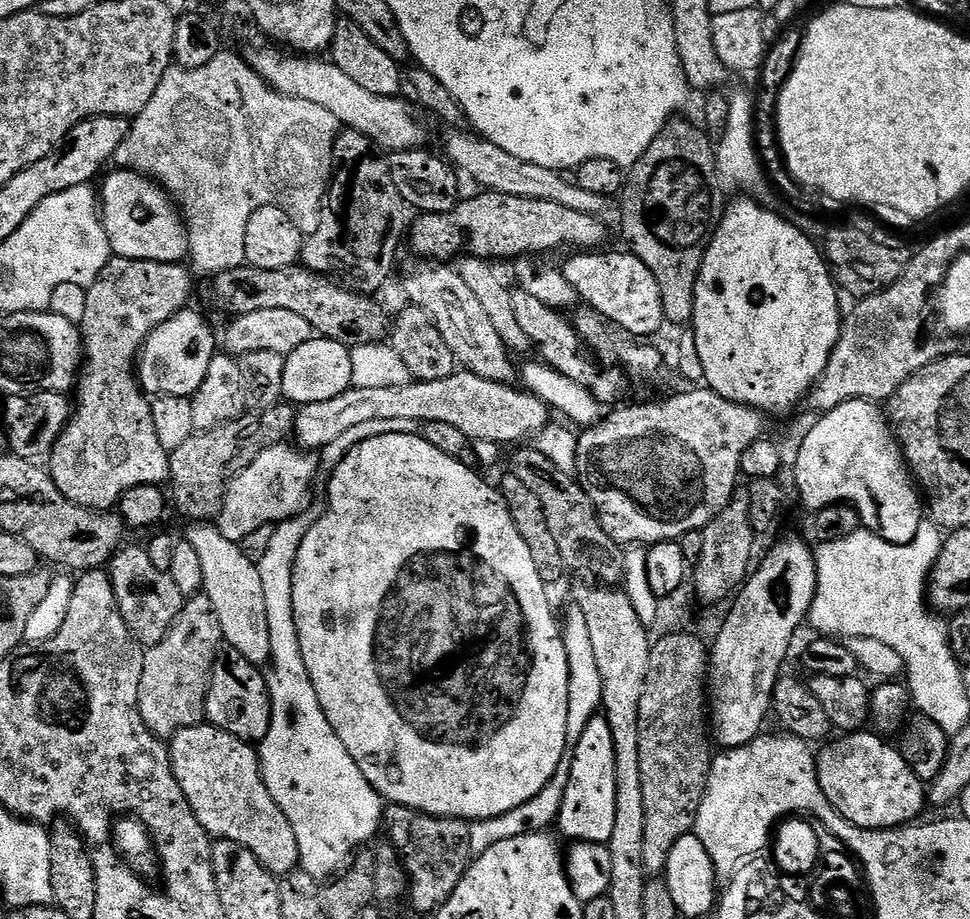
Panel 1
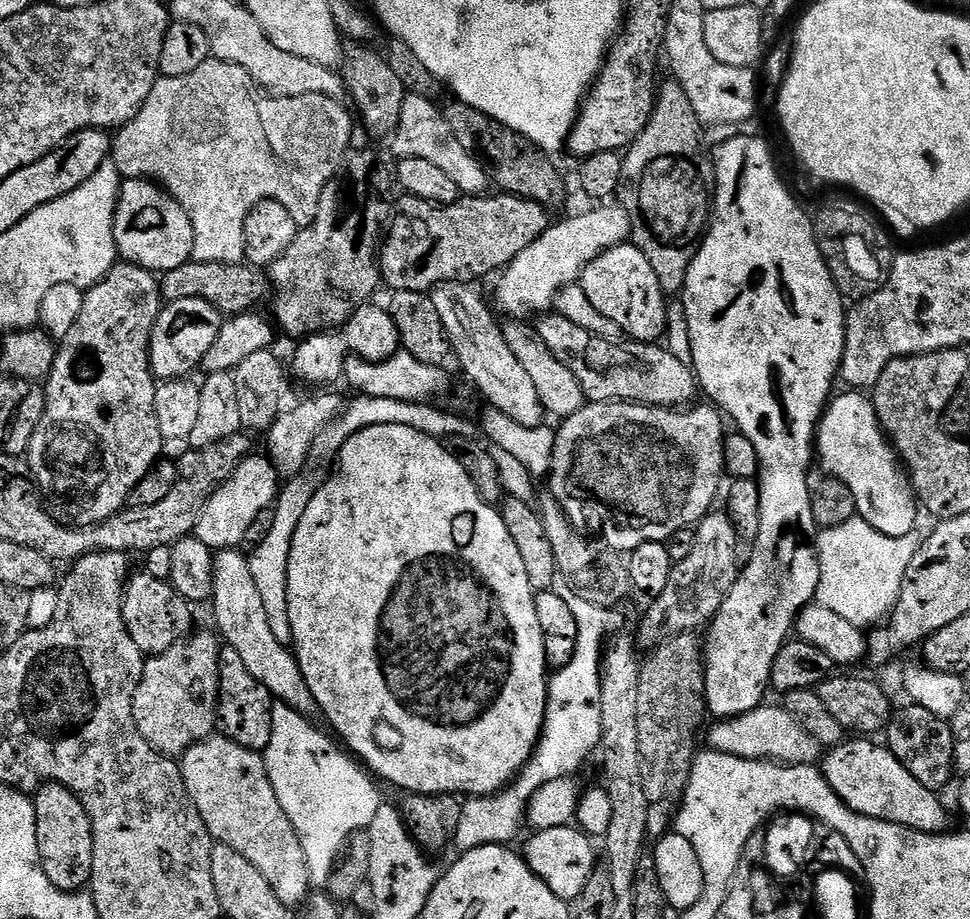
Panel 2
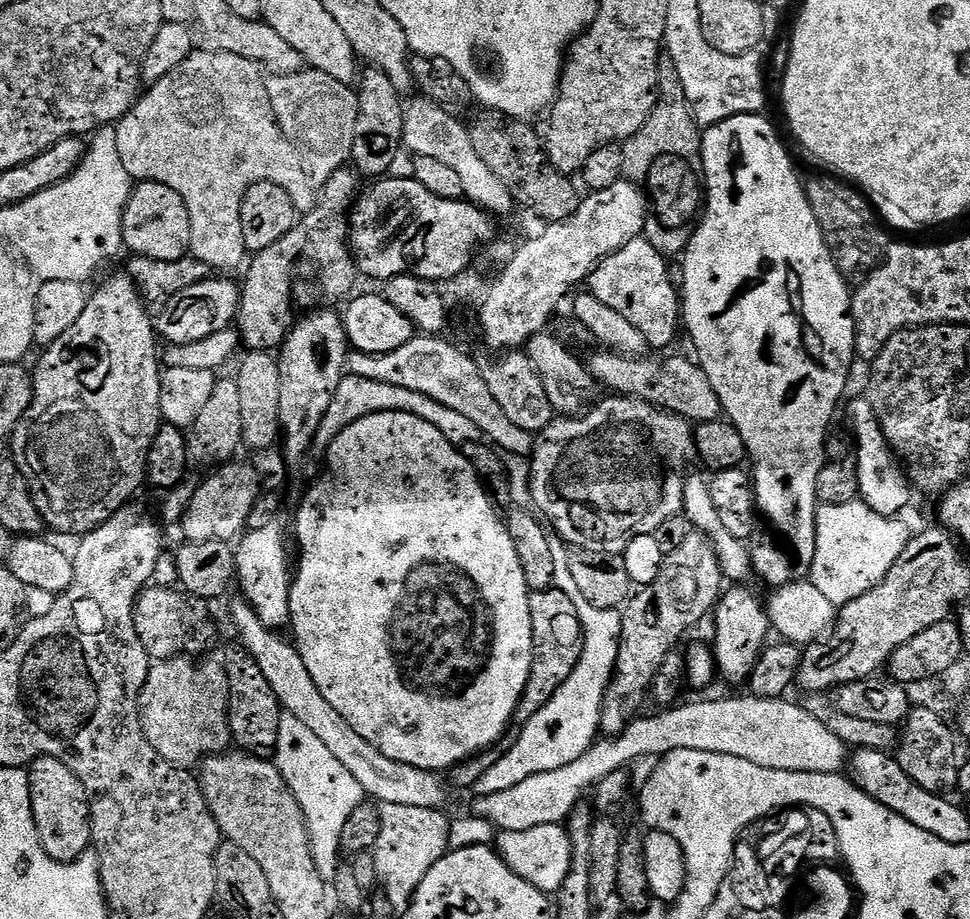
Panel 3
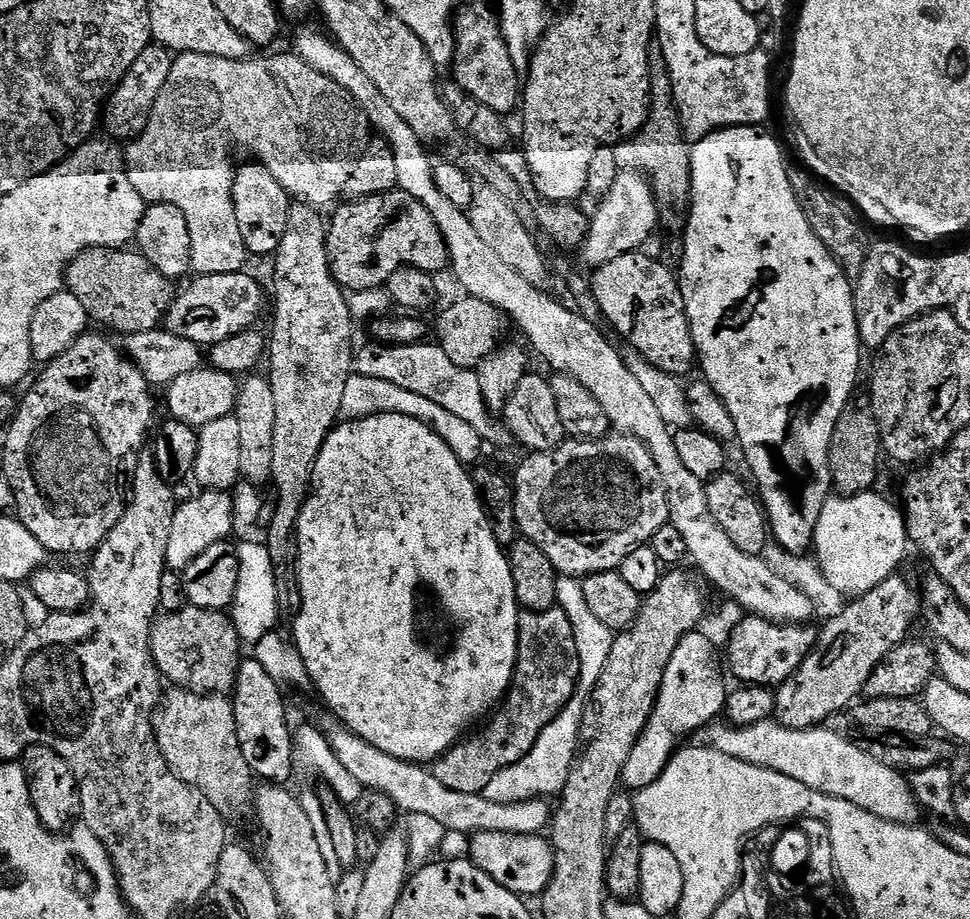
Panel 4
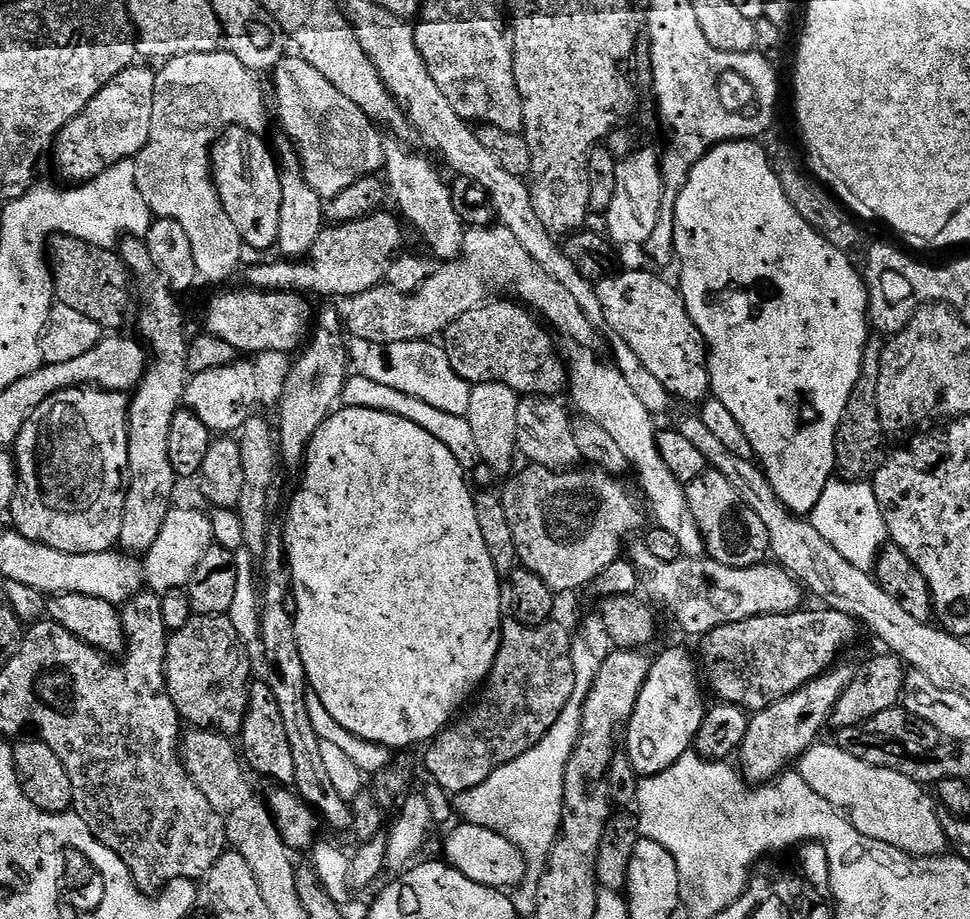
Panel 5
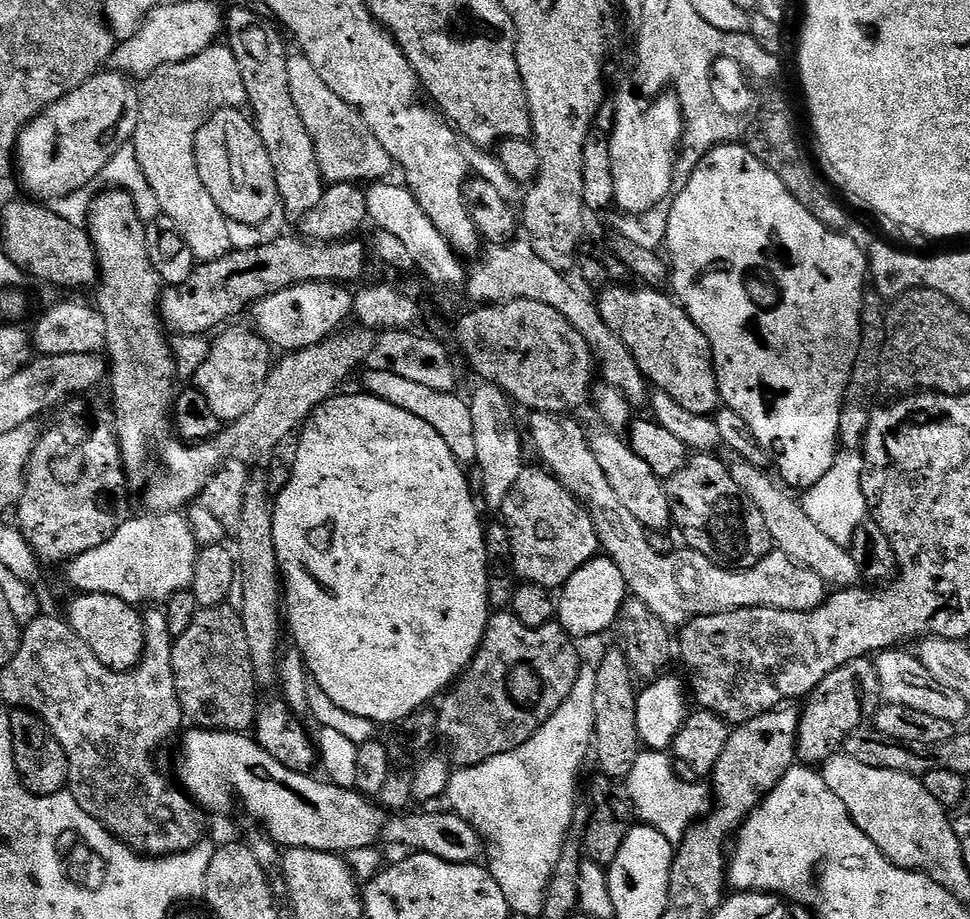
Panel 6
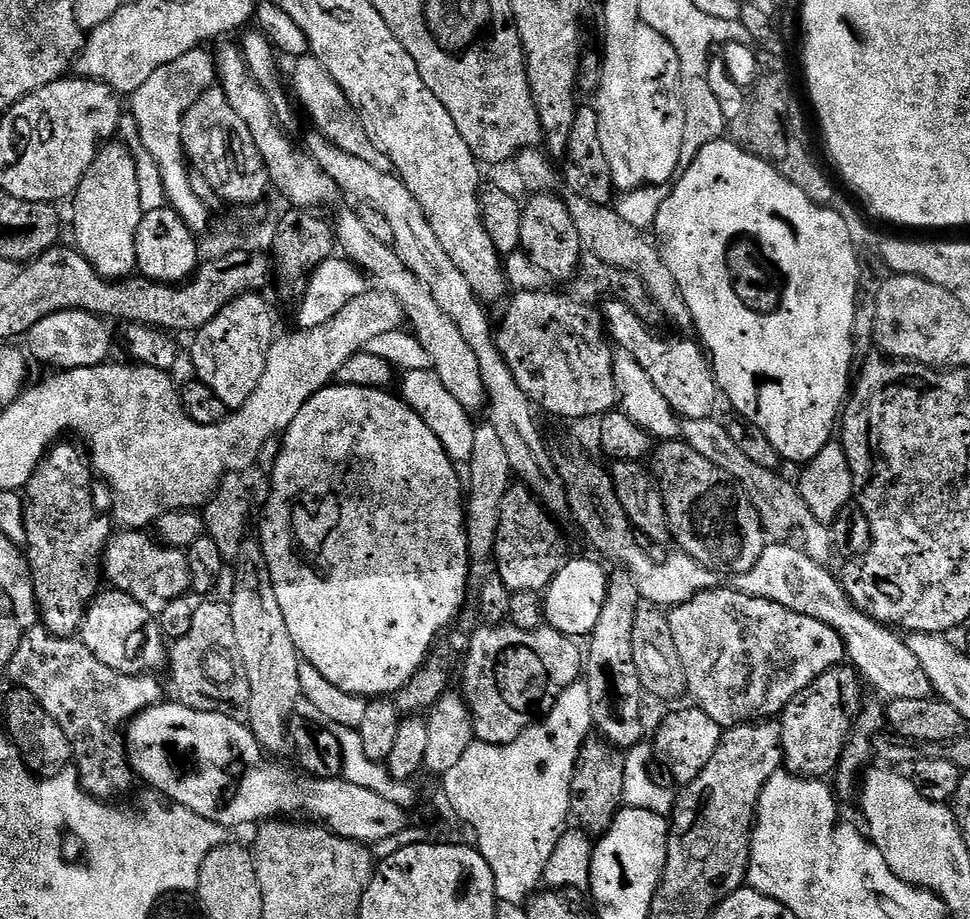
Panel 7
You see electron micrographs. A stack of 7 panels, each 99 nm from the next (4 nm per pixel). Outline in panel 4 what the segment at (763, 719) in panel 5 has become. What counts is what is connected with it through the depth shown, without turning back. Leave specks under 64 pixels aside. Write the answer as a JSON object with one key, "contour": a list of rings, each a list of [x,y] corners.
{"contour":[[[893,574],[886,577],[878,586],[864,595],[855,597],[848,602],[842,614],[827,621],[819,629],[816,637],[816,647],[809,652],[808,657],[798,666],[798,670],[788,681],[775,689],[776,711],[775,719],[786,728],[815,728],[828,722],[835,712],[851,709],[863,693],[871,672],[882,662],[892,650],[909,639],[908,631],[912,623],[917,623],[920,616],[920,593],[900,577]]]}

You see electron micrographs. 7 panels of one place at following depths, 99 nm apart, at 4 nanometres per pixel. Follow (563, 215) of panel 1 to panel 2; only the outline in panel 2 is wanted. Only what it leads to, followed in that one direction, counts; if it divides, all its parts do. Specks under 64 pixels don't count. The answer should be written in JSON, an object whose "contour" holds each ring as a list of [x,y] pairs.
{"contour":[[[485,194],[482,196],[464,196],[454,204],[443,206],[424,201],[420,197],[405,195],[400,209],[396,208],[386,228],[378,253],[380,274],[385,285],[389,284],[393,293],[398,291],[416,291],[431,293],[441,284],[477,282],[483,276],[499,273],[508,267],[530,242],[542,238],[550,223],[549,209],[538,202],[524,200],[521,196],[507,194]]]}

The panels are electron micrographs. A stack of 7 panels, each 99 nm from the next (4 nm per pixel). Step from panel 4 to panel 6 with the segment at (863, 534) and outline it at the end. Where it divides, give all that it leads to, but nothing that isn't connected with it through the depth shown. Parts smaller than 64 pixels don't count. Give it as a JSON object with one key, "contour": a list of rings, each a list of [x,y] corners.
{"contour":[[[843,449],[837,453],[831,468],[814,484],[807,489],[801,499],[801,506],[808,518],[814,522],[828,538],[841,544],[851,543],[853,534],[860,524],[863,524],[868,516],[868,503],[865,502],[865,494],[862,493],[861,478],[864,473],[864,457],[853,449]]]}

